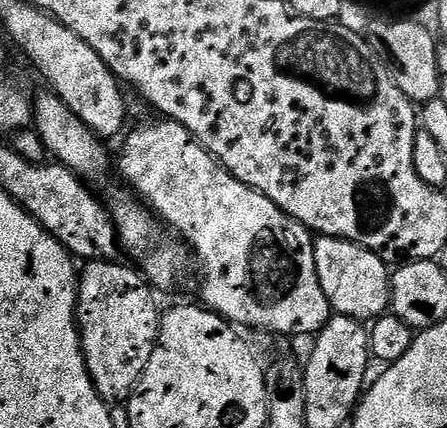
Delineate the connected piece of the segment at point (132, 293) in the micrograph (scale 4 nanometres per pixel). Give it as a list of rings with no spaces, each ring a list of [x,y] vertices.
[[[91,261],[84,267],[79,275],[77,312],[83,356],[100,397],[109,405],[123,405],[145,373],[149,357],[153,357],[161,307],[155,304],[156,292],[136,268],[135,272],[131,267],[122,267],[119,261]]]

